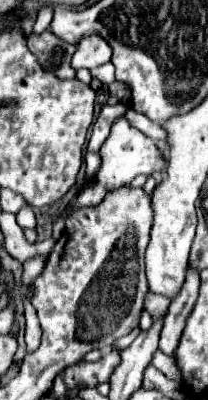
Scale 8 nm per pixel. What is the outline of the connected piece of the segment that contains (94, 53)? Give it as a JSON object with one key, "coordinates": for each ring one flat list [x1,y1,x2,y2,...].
{"coordinates":[[88,35,76,45,72,67,74,69,80,69,80,67,94,69,94,67,108,63,110,57,112,57,112,47,108,45,108,41,102,39,100,35]]}

